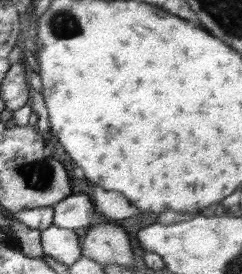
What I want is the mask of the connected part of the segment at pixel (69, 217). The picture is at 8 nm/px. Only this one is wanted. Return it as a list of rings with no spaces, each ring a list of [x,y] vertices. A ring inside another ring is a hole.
[[[82,192],[72,193],[53,206],[53,224],[80,233],[93,225],[94,215],[96,213],[91,196]]]

